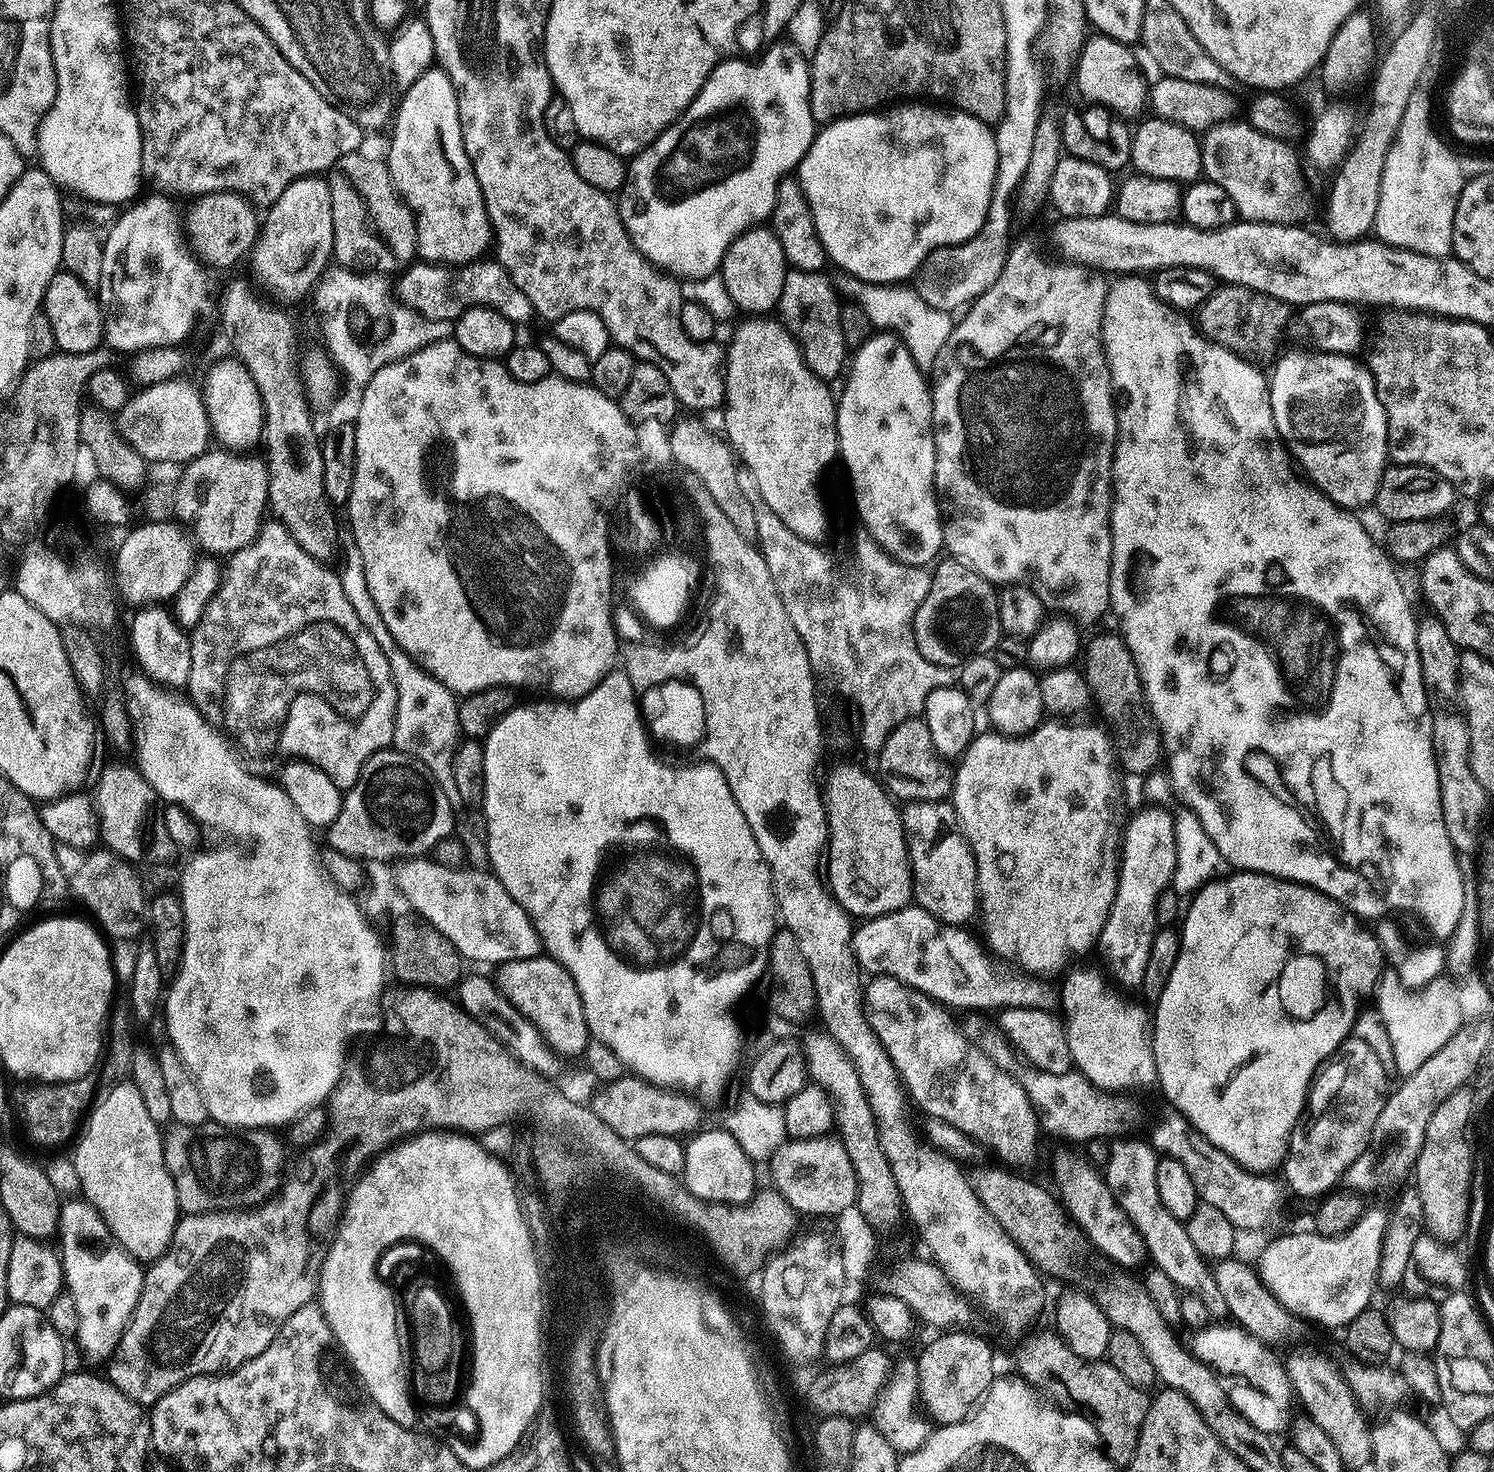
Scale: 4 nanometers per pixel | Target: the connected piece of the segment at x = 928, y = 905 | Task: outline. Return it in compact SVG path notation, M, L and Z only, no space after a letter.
M922 800L903 805L900 821L904 824L904 838L908 842L908 865L912 868L912 895L915 903L929 912L941 924L964 926L978 912L976 890L976 859L972 847L960 831L956 811L951 803L939 800Z

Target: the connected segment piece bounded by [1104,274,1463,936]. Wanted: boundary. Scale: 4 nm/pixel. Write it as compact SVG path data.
M1124 274L1124 275L1121 275L1121 276L1120 276L1120 277L1119 277L1119 278L1116 278L1116 279L1113 279L1113 280L1112 280L1112 281L1111 281L1111 283L1109 283L1109 286L1108 286L1108 298L1107 298L1107 306L1106 306L1106 308L1105 308L1105 340L1104 340L1104 352L1105 352L1105 353L1107 353L1107 355L1108 355L1108 364L1109 364L1109 365L1110 365L1110 366L1111 366L1111 370L1112 370L1112 382L1113 382L1113 385L1114 385L1114 388L1115 388L1115 391L1116 391L1116 392L1117 392L1117 393L1118 393L1118 400L1119 400L1119 403L1120 403L1120 404L1121 404L1121 405L1122 405L1122 411L1121 411L1121 412L1120 412L1120 413L1119 413L1119 416L1118 416L1118 441L1117 441L1117 456L1116 456L1116 460L1115 460L1115 462L1114 462L1114 464L1113 464L1113 483L1114 483L1114 501L1113 501L1113 511L1112 511L1112 569L1111 569L1111 570L1110 570L1110 612L1111 612L1111 615L1112 615L1112 616L1113 616L1113 617L1114 617L1114 616L1115 616L1115 615L1116 615L1116 616L1117 616L1117 618L1118 618L1118 619L1120 619L1120 628L1118 628L1118 632L1119 632L1119 635L1120 635L1120 636L1122 636L1122 637L1123 637L1123 639L1124 639L1124 642L1125 642L1125 646L1127 646L1127 647L1128 647L1128 648L1129 648L1129 652L1130 652L1130 654L1131 654L1131 655L1132 655L1132 656L1133 656L1133 660L1134 660L1134 662L1135 662L1135 663L1136 663L1136 669L1137 669L1137 670L1138 670L1138 674L1139 674L1139 675L1140 675L1140 683L1141 683L1141 684L1143 684L1143 685L1144 685L1144 699L1145 699L1145 701L1146 701L1146 703L1147 703L1147 705L1148 705L1148 707L1149 707L1149 708L1151 708L1151 710L1152 710L1152 717L1153 717L1153 718L1154 718L1154 719L1155 719L1155 720L1156 720L1156 722L1157 722L1157 725L1158 725L1158 727L1159 727L1159 729L1160 729L1160 736L1161 736L1161 737L1163 737L1163 739L1164 739L1164 747L1165 747L1165 751L1166 751L1166 768L1167 768L1167 764L1168 764L1168 772L1169 772L1169 774L1170 774L1170 775L1172 775L1172 784L1173 784L1173 786L1174 786L1174 787L1176 787L1176 792L1177 792L1177 794L1178 794L1178 795L1180 795L1180 796L1181 796L1181 798L1182 798L1182 799L1184 799L1184 800L1185 800L1185 802L1183 802L1183 803L1184 803L1184 804L1185 804L1185 805L1186 805L1186 808L1187 808L1187 809L1188 809L1188 810L1190 810L1190 811L1192 811L1192 812L1193 812L1193 814L1194 814L1194 815L1196 815L1196 816L1197 816L1197 817L1198 817L1198 818L1199 818L1199 819L1200 819L1200 820L1201 820L1201 824L1202 824L1202 828L1203 828L1203 830L1206 830L1206 834L1208 834L1208 835L1209 835L1209 836L1210 836L1210 840L1211 840L1211 842L1214 842L1214 846L1216 846L1216 847L1217 847L1217 848L1218 848L1218 850L1219 850L1219 851L1220 851L1220 852L1221 852L1221 856L1223 856L1223 857L1224 857L1224 859L1225 859L1225 862L1226 862L1226 864L1227 864L1227 865L1228 865L1228 866L1231 866L1231 867L1232 867L1232 868L1233 868L1233 869L1236 869L1236 870L1239 870L1239 871L1241 871L1241 872L1259 872L1259 873L1260 873L1260 875L1262 875L1262 876L1274 876L1274 877L1276 877L1276 879L1277 879L1277 880L1292 880L1292 881L1294 881L1294 883L1295 883L1295 884L1304 884L1304 885L1305 885L1305 886L1307 886L1307 888L1313 888L1313 889L1314 889L1314 890L1318 890L1318 891L1319 891L1319 892L1321 892L1321 893L1322 893L1322 894L1326 894L1326 895L1327 895L1327 896L1329 896L1329 897L1330 897L1330 898L1334 898L1334 899L1335 899L1335 900L1336 900L1336 901L1338 901L1338 902L1339 902L1339 903L1340 903L1340 905L1342 905L1342 906L1343 906L1343 908L1344 908L1344 909L1346 909L1346 910L1347 910L1347 911L1348 911L1348 912L1352 912L1352 913L1353 913L1353 914L1355 914L1355 915L1356 915L1356 916L1358 916L1358 917L1360 917L1360 919L1361 919L1361 921L1364 921L1364 922L1375 922L1375 921L1377 921L1377 920L1379 920L1379 918L1380 918L1380 916L1381 916L1381 914L1383 914L1383 913L1384 913L1384 908L1404 908L1404 909L1406 909L1406 910L1410 910L1410 911L1411 911L1411 912L1412 912L1412 914L1413 914L1413 916L1415 916L1415 917L1416 917L1416 916L1417 916L1417 914L1419 914L1419 912L1424 912L1424 916L1428 916L1428 920L1432 920L1432 928L1436 928L1436 932L1449 932L1449 933L1450 933L1450 934L1451 934L1451 936L1452 936L1452 935L1453 935L1453 934L1454 934L1454 932L1455 932L1455 927L1456 927L1456 926L1458 926L1458 922L1459 922L1459 919L1460 919L1460 917L1462 917L1462 908L1463 908L1463 880L1462 880L1462 874L1461 874L1461 873L1460 873L1460 872L1459 872L1459 866L1458 866L1458 862L1457 862L1457 860L1456 860L1456 859L1457 859L1457 855L1458 855L1458 853L1457 853L1457 850L1456 850L1456 847L1454 847L1454 846L1453 846L1453 844L1452 844L1452 843L1451 843L1451 842L1450 842L1450 834L1446 834L1446 822L1445 822L1445 821L1444 821L1444 819L1443 819L1443 818L1442 818L1442 798L1441 798L1441 797L1440 797L1440 775L1439 775L1439 774L1438 774L1438 766L1437 766L1437 765L1436 765L1436 747L1435 747L1435 746L1434 746L1434 738L1433 738L1433 737L1432 737L1432 715L1431 715L1431 714L1430 714L1430 710L1429 710L1429 709L1428 709L1428 691L1427 691L1427 690L1426 690L1426 686L1425 686L1425 685L1424 685L1424 671L1423 671L1423 670L1422 670L1422 662L1421 662L1421 661L1420 661L1420 656L1421 656L1421 653L1422 653L1422 647L1420 647L1420 636L1419 636L1419 634L1418 634L1418 633L1416 633L1416 616L1415 616L1415 614L1414 614L1414 613L1412 613L1412 604L1411 604L1411 602L1410 602L1410 601L1408 601L1408 592L1407 592L1407 590L1406 590L1406 589L1404 589L1404 584L1403 584L1403 582L1402 582L1402 581L1400 581L1400 576L1399 576L1399 574L1398 574L1398 573L1396 573L1396 569L1398 569L1398 568L1397 568L1397 565L1396 565L1396 564L1395 564L1395 563L1394 563L1394 560L1393 560L1393 558L1391 558L1391 556L1389 556L1389 554L1388 554L1388 552L1387 552L1387 551L1385 551L1385 549L1384 549L1384 548L1383 548L1383 547L1381 547L1381 545L1380 545L1380 544L1379 544L1379 543L1378 543L1378 545L1376 545L1376 544L1375 544L1375 542L1374 542L1374 541L1372 541L1372 536L1371 536L1371 534L1370 534L1370 533L1368 533L1368 532L1367 532L1367 530L1366 530L1366 529L1364 529L1364 524L1363 524L1363 522L1362 522L1362 521L1360 521L1360 520L1359 520L1359 518L1358 518L1358 517L1356 517L1356 516L1359 516L1359 515L1357 515L1357 513L1356 513L1356 512L1355 512L1355 511L1352 511L1352 510L1349 510L1349 509L1346 509L1346 508L1341 508L1341 507L1340 507L1340 505L1338 505L1338 504L1336 504L1336 503L1334 503L1334 502L1333 502L1333 500L1332 500L1332 499L1330 499L1330 497L1328 497L1328 496L1327 496L1327 494L1326 494L1326 493L1324 493L1324 492L1321 492L1321 491L1320 491L1320 489L1319 489L1319 488L1317 488L1317 487L1316 487L1316 485L1315 485L1315 484L1313 484L1313 483L1312 483L1312 481L1311 481L1311 480L1309 480L1309 479L1307 479L1307 478L1305 478L1305 477L1304 477L1304 476L1303 476L1303 475L1302 475L1302 472L1301 472L1301 469L1300 469L1300 468L1299 468L1299 467L1297 467L1297 465L1296 465L1296 464L1295 464L1295 463L1294 463L1294 457L1293 457L1293 455L1292 455L1292 453L1291 453L1291 451L1290 451L1290 448L1289 448L1289 445L1288 445L1288 444L1287 444L1287 443L1286 443L1286 444L1285 444L1285 445L1284 445L1284 440L1283 440L1283 438L1282 438L1282 437L1280 437L1280 428L1279 428L1279 426L1278 426L1278 425L1276 425L1276 412L1275 412L1275 410L1274 410L1274 409L1272 409L1272 399L1274 399L1274 396L1273 396L1273 393L1272 393L1272 392L1271 392L1271 391L1270 391L1270 384L1269 384L1269 381L1268 381L1268 380L1267 380L1267 379L1266 379L1266 376L1265 376L1265 373L1264 373L1264 376L1263 376L1263 374L1262 374L1262 373L1260 373L1260 372L1263 372L1263 371L1261 371L1261 369L1260 369L1260 368L1259 368L1259 367L1257 367L1257 365L1254 365L1254 364L1250 364L1250 363L1248 363L1248 361L1247 361L1247 360L1243 360L1243 358L1242 358L1242 357L1240 357L1240 356L1235 356L1235 355L1234 355L1234 354L1233 354L1233 352L1231 352L1231 351L1230 351L1230 350L1226 350L1226 349L1225 349L1225 348L1223 348L1223 347L1222 347L1222 346L1218 346L1218 345L1217 345L1217 344L1215 344L1215 343L1214 343L1214 342L1210 342L1210 341L1209 341L1209 340L1207 340L1207 339L1206 339L1206 337L1205 337L1205 336L1204 336L1204 335L1202 335L1202 334L1201 334L1201 333L1200 333L1200 329L1199 329L1199 327L1197 327L1197 325L1196 325L1196 324L1195 324L1195 323L1193 323L1193 321L1192 321L1192 320L1191 320L1191 319L1189 319L1189 317L1188 317L1188 320L1189 320L1189 321L1188 321L1188 320L1187 320L1187 318L1186 318L1186 317L1184 317L1184 316L1187 316L1187 315L1185 315L1185 313L1184 313L1184 312L1183 312L1183 311L1180 311L1180 310L1177 310L1177 309L1175 309L1175 308L1171 308L1171 306L1170 306L1170 305L1168 305L1168 304L1163 304L1163 303L1162 303L1162 302L1161 302L1161 300L1160 300L1160 299L1158 299L1158 297L1157 297L1157 296L1156 296L1156 294L1155 294L1155 292L1153 292L1153 291L1152 291L1152 286L1151 286L1151 283L1149 283L1149 281L1148 281L1148 280L1147 280L1147 279L1145 279L1145 277L1144 277L1144 276L1143 276L1143 275L1140 275L1140 274Z

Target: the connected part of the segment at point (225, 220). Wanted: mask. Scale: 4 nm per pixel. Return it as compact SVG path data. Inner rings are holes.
M209 192L207 196L199 197L195 204L190 238L196 242L194 248L199 259L209 269L232 268L243 252L244 255L251 253L258 237L258 218L256 222L257 209L245 197L237 192Z

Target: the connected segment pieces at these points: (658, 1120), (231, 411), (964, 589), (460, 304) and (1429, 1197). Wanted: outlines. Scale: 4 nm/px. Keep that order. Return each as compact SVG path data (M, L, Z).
M632 1074L611 1080L601 1088L603 1089L590 1101L592 1112L598 1114L616 1134L629 1142L648 1137L652 1133L684 1138L701 1127L700 1104L692 1097L695 1095L687 1091L661 1088Z
M239 362L223 363L216 370L208 374L208 381L202 384L205 400L209 407L209 414L213 427L224 442L223 447L228 450L252 450L261 443L264 434L264 407L262 398L258 394L258 386L254 378Z
M951 558L941 559L931 569L930 575L932 578L930 590L926 594L926 598L922 598L922 606L918 606L918 614L912 623L914 638L922 658L943 668L955 669L963 664L966 658L977 656L983 652L991 653L1002 635L998 618L998 602L996 601L998 592L992 581L982 578L964 561Z
M492 258L472 260L468 264L430 264L413 262L399 273L400 281L396 284L399 303L405 308L412 308L427 320L456 319L468 308L493 308L502 314L513 326L521 326L534 313L530 298L514 286L514 282L502 265Z
M1465 1086L1454 1090L1426 1126L1426 1138L1416 1159L1414 1187L1422 1198L1424 1223L1437 1239L1456 1242L1468 1228L1468 1195L1472 1192L1472 1144L1468 1141L1468 1123L1472 1120L1473 1089Z

